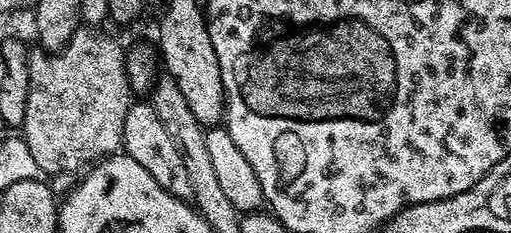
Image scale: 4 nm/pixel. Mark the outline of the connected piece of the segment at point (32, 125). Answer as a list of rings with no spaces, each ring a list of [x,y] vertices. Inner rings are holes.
[[[80,28],[60,50],[48,52],[35,48],[28,53],[29,96],[25,104],[21,137],[44,175],[75,174],[120,153],[125,116],[131,107],[133,93],[126,76],[124,47],[119,47],[109,35],[99,33],[103,32],[95,28]]]

